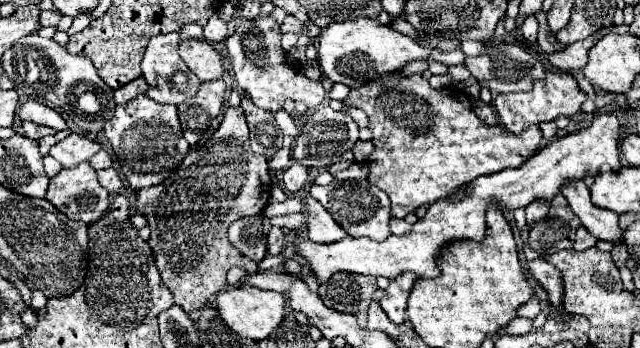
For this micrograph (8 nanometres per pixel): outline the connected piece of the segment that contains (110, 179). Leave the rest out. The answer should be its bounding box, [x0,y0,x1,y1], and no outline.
[97,169,123,195]

